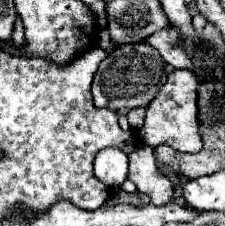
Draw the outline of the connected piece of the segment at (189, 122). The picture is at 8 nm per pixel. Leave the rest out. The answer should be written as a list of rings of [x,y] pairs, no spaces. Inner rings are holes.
[[[174,69],[168,75],[166,85],[158,91],[158,95],[148,105],[144,127],[140,129],[140,139],[150,145],[170,145],[176,151],[184,153],[198,153],[202,149],[202,135],[200,135],[200,121],[198,121],[198,93],[196,93],[196,75],[188,69]]]

